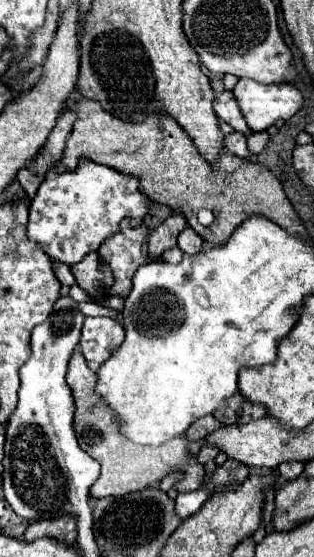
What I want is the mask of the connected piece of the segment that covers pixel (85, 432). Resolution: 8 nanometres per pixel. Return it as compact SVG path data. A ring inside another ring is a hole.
M79 349L73 351L69 359L69 371L67 371L67 383L73 391L75 399L75 417L73 417L73 429L79 441L79 447L89 453L95 461L101 465L101 475L91 487L91 497L103 499L111 495L127 495L131 491L141 491L147 487L157 485L165 475L183 471L185 479L177 483L177 491L185 493L191 489L199 489L203 483L203 473L205 467L199 463L197 457L189 455L189 443L191 439L187 435L179 435L169 439L167 443L159 447L145 447L145 445L135 445L131 443L123 433L121 433L121 421L115 411L95 393L95 383L97 375L87 367L87 361L83 359L83 353Z

